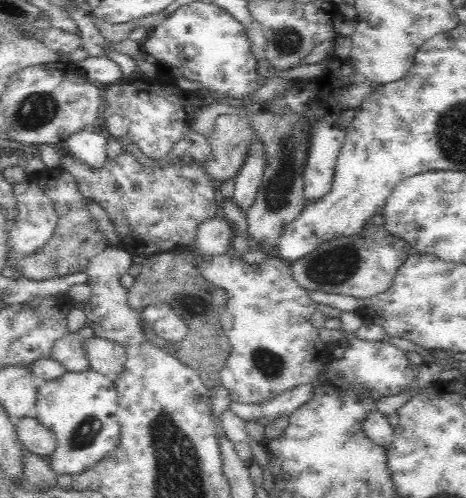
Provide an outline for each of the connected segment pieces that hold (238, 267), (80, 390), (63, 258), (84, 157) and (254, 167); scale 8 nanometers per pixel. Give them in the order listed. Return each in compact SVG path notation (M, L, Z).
M230 250L230 251L228 251L228 252L227 252L227 253L226 253L226 254L222 254L222 256L214 256L214 258L205 258L205 256L197 256L197 254L193 254L193 253L192 253L192 252L190 252L190 254L192 254L192 255L196 255L196 257L198 257L198 261L200 261L200 273L202 273L202 275L204 275L204 277L206 277L206 279L208 279L208 281L210 281L210 282L212 282L212 284L214 284L214 285L216 285L216 286L219 286L219 287L222 287L222 288L223 288L223 289L224 289L224 290L225 290L225 291L226 291L226 294L227 294L227 300L226 300L226 304L225 304L225 307L224 307L224 312L222 312L222 314L220 314L220 324L221 324L221 328L222 328L222 331L223 331L223 334L224 334L224 335L225 335L225 336L226 336L226 339L228 339L228 343L229 343L229 344L230 344L230 352L229 352L229 355L228 355L228 358L227 358L227 359L226 359L226 362L225 362L225 364L224 364L224 367L223 367L223 368L222 368L222 370L220 370L220 376L219 376L219 378L220 378L220 382L221 382L221 385L222 385L222 386L223 386L223 387L224 387L224 388L225 388L225 389L226 389L226 390L227 390L227 391L228 391L228 394L229 394L229 397L230 397L230 400L231 400L231 402L236 402L236 403L240 403L240 404L250 404L250 405L252 405L252 404L259 404L259 405L260 405L260 406L262 406L262 404L266 404L266 402L270 402L270 400L272 400L272 398L276 398L276 396L280 396L280 394L284 394L284 392L286 392L286 391L287 391L287 390L290 390L290 389L291 389L291 388L294 388L294 387L295 387L295 386L298 386L298 385L301 385L301 384L304 384L304 383L307 383L307 382L310 382L310 381L311 381L311 380L312 380L312 379L314 379L314 378L316 378L316 376L318 376L318 372L320 372L320 370L322 370L322 364L326 364L326 362L324 362L324 360L322 360L322 358L318 358L318 346L320 346L320 343L319 343L319 336L318 336L318 330L317 330L317 329L316 329L316 328L314 328L314 326L312 326L312 324L310 324L310 318L311 318L311 316L312 316L312 314L313 314L313 313L314 313L314 312L315 312L315 311L316 311L316 303L315 303L315 302L314 302L314 300L311 300L311 299L310 299L310 297L308 297L308 293L307 293L307 289L305 289L305 288L302 288L302 286L300 286L300 285L299 285L299 284L298 284L298 283L297 283L297 282L296 282L296 281L295 281L295 280L294 280L294 279L293 279L293 276L292 276L292 275L291 275L291 271L290 271L290 267L289 267L289 263L287 263L287 262L285 262L285 261L283 261L283 260L282 260L282 259L279 259L279 258L278 258L278 257L277 257L277 256L276 256L276 257L272 257L272 256L269 256L269 259L268 259L268 260L267 260L267 261L266 261L266 262L265 262L265 263L264 263L264 264L263 264L263 265L262 265L262 266L261 266L261 267L255 267L255 266L254 266L254 265L250 265L250 264L249 264L249 263L247 263L247 262L246 262L246 261L245 261L245 260L243 260L243 259L241 259L241 258L240 258L240 257L238 257L238 256L237 256L237 255L236 255L236 254L235 254L235 253L234 253L234 252L233 252L233 251L232 251L232 250Z
M94 370L65 373L56 380L48 380L37 387L34 418L56 437L56 448L46 456L49 467L58 477L80 474L92 468L120 440L120 425L116 418L118 391L113 377Z
M61 169L58 176L46 178L42 187L54 205L58 222L53 235L48 242L44 243L44 246L32 254L17 256L15 260L15 272L18 272L18 276L32 282L44 282L85 272L89 262L110 244L86 210L84 197L80 194L76 181L68 171Z
M80 130L66 140L73 159L79 160L92 170L100 170L108 160L106 150L108 135L95 133L95 131Z
M255 134L252 150L248 153L250 153L250 156L246 158L246 162L244 162L242 170L238 172L238 176L235 178L235 189L232 197L232 201L236 204L238 210L240 210L240 212L244 212L244 214L248 214L248 210L254 206L254 200L256 200L257 192L261 185L263 160L261 155L261 144L259 143L259 140L255 138Z

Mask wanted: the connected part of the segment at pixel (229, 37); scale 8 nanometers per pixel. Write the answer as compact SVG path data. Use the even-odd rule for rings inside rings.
M192 1L182 5L150 31L140 50L146 62L154 64L172 83L178 80L198 82L201 88L221 96L246 98L267 81L258 71L258 59L252 54L245 26L214 2Z

